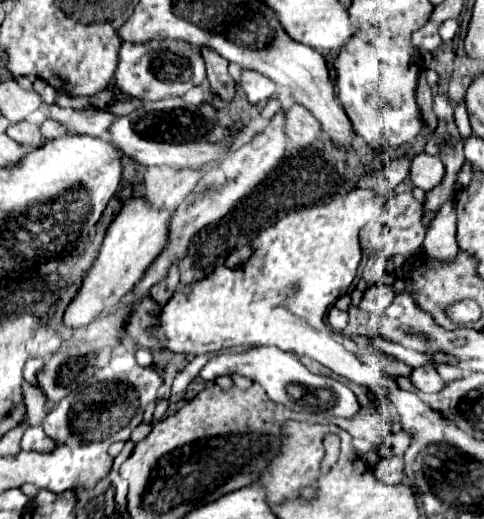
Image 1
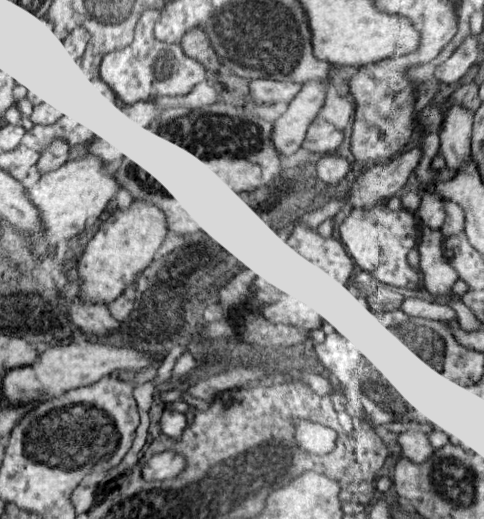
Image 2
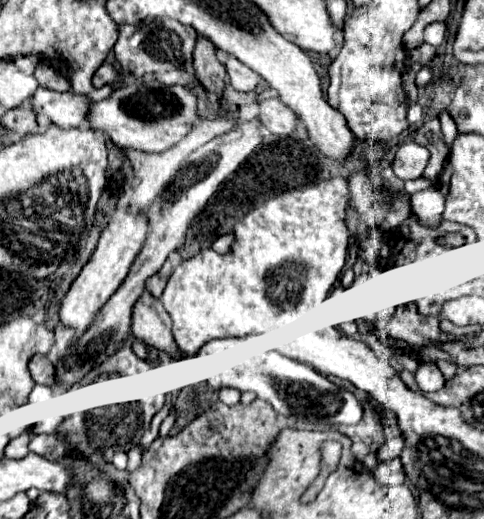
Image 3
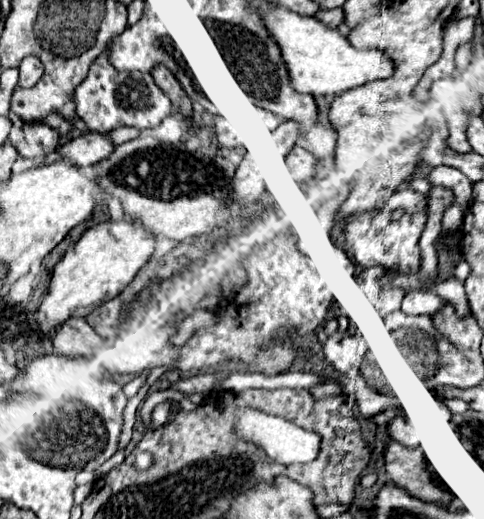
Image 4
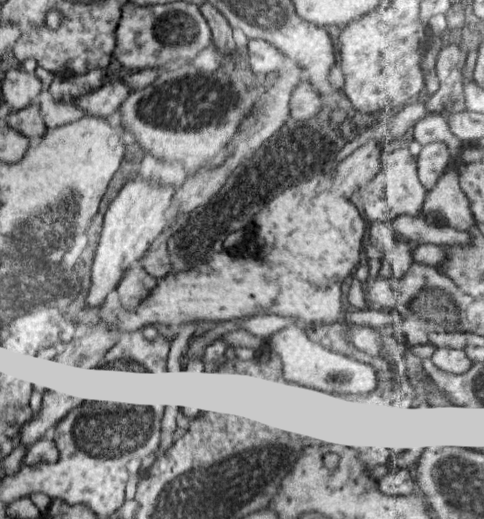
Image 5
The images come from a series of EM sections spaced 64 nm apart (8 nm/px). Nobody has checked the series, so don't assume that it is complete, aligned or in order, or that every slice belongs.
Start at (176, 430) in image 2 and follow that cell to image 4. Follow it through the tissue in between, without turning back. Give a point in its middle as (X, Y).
(161, 411)

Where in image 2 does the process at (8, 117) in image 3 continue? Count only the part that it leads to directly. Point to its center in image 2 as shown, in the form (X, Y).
(15, 162)

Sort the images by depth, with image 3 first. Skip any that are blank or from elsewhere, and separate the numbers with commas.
3, 1, 5, 4, 2

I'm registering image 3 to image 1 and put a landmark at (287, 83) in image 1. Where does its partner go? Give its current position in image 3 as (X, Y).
(280, 80)

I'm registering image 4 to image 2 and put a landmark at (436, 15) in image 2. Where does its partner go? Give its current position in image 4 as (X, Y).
(418, 41)

